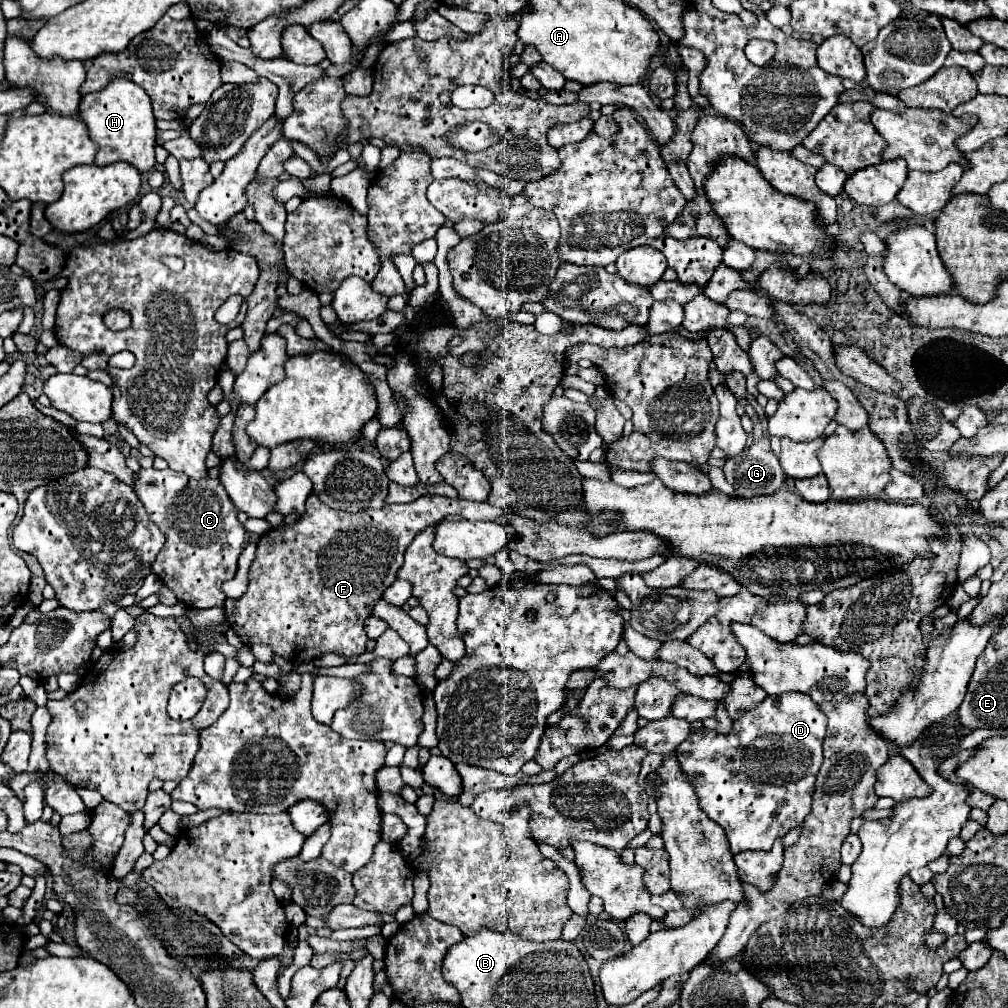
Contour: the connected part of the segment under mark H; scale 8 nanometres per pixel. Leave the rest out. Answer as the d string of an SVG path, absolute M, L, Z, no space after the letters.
M126 78L112 80L104 90L86 94L78 106L78 120L88 128L90 140L96 142L102 150L112 150L118 154L96 154L96 166L108 166L114 162L128 162L138 168L140 174L150 172L156 164L154 146L156 146L156 126L152 116L152 104L148 94L134 82Z

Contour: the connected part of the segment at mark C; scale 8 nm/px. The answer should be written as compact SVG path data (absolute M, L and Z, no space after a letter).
M140 470L134 474L134 492L144 504L150 520L164 532L166 544L152 562L152 572L176 594L178 602L188 608L214 608L222 606L226 594L222 592L222 582L234 578L236 562L244 546L248 544L248 530L238 522L238 508L228 498L220 480L212 478L186 478L182 472L174 470Z

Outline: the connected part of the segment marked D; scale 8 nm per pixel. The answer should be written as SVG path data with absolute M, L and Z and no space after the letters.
M790 692L782 696L766 696L762 704L732 720L732 730L720 734L716 730L698 728L674 752L682 772L692 784L702 812L718 822L730 842L732 854L744 850L770 850L776 838L784 838L792 828L800 828L810 814L814 782L822 766L822 740L826 736L826 716L810 696Z

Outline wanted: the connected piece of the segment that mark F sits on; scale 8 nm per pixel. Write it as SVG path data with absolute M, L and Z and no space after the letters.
M310 494L310 498L312 502L306 502L306 512L294 524L272 528L262 534L256 558L250 566L250 584L246 594L236 600L226 600L224 604L226 622L238 634L242 644L268 644L278 656L294 664L312 662L326 652L358 656L366 650L368 636L364 632L364 620L372 614L372 608L382 598L384 590L396 580L396 572L404 562L408 544L426 526L440 524L448 514L458 514L466 520L496 520L506 512L498 506L490 506L488 502L422 496L410 504L386 504L380 510L362 510L352 514L328 508L316 498L316 494Z

